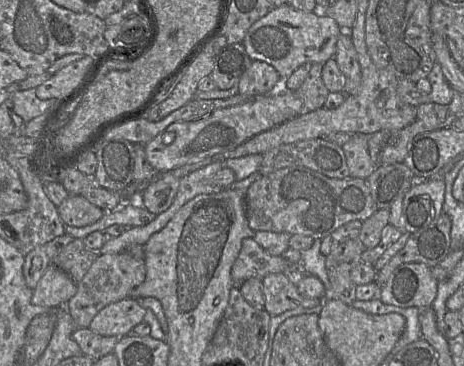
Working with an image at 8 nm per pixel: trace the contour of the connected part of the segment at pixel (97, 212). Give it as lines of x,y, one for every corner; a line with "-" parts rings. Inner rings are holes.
69,195
57,207
57,211
64,224
73,227
91,225
105,213
82,195

